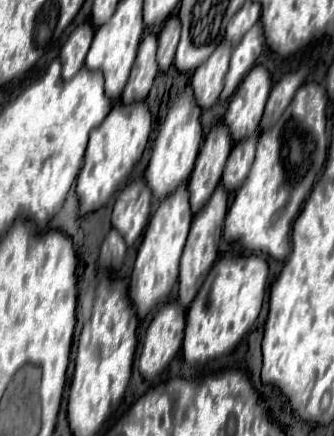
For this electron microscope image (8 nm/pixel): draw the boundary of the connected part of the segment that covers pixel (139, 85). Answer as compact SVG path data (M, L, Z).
M145 35L141 39L139 49L137 49L137 57L135 57L131 75L127 79L127 85L121 93L123 103L135 103L135 101L147 97L147 93L153 85L153 79L157 75L155 51L157 51L157 37L155 35Z

